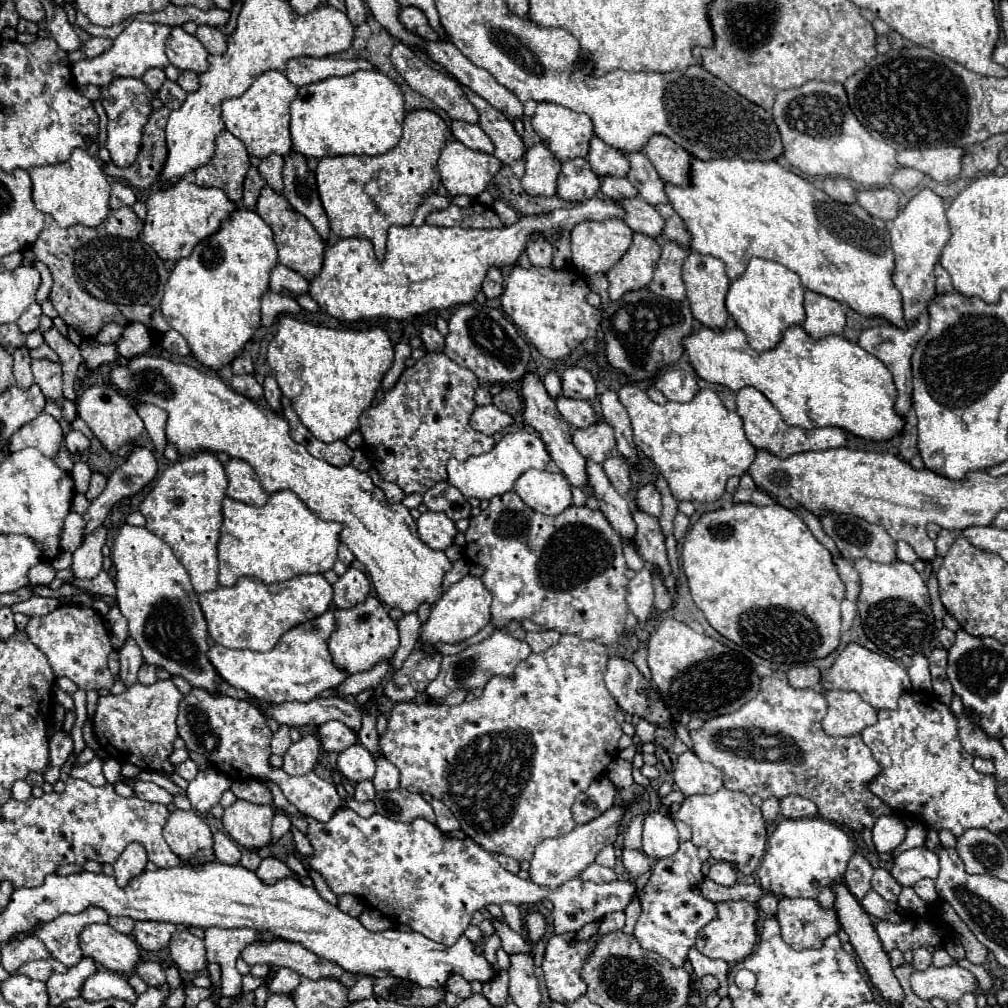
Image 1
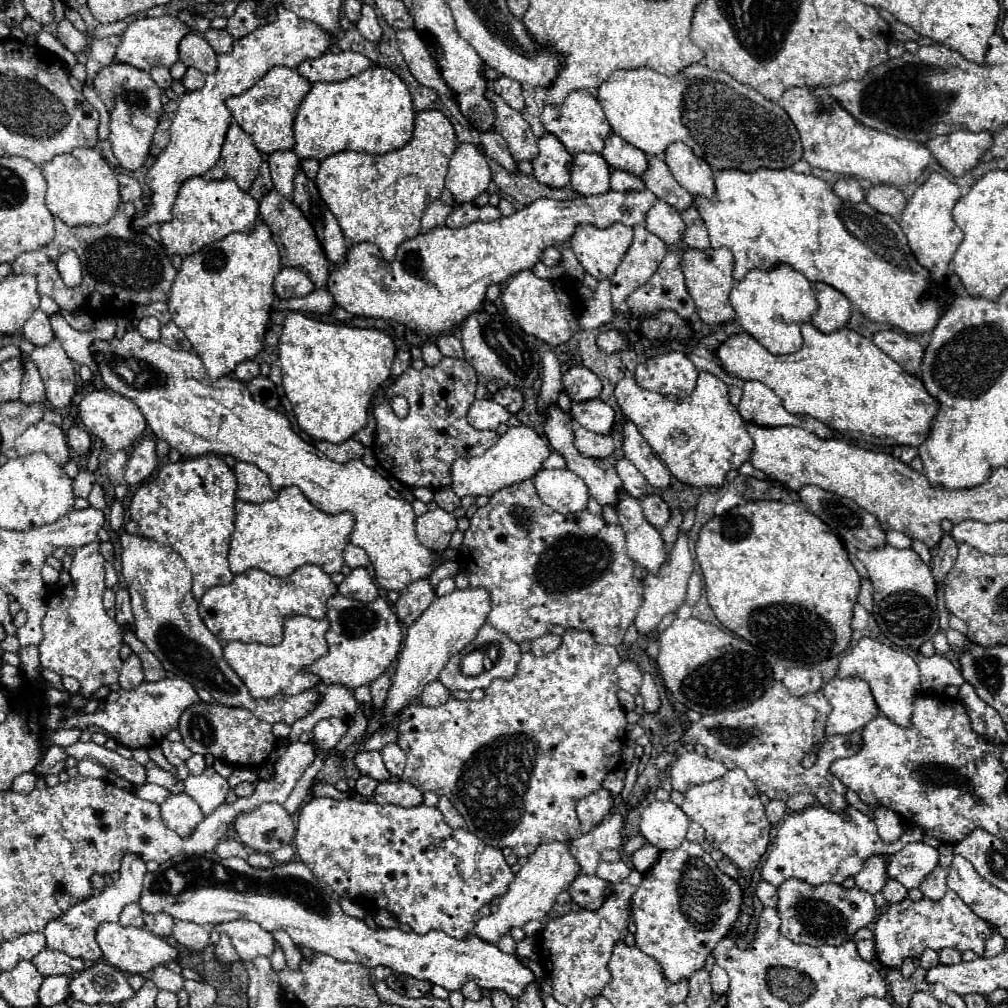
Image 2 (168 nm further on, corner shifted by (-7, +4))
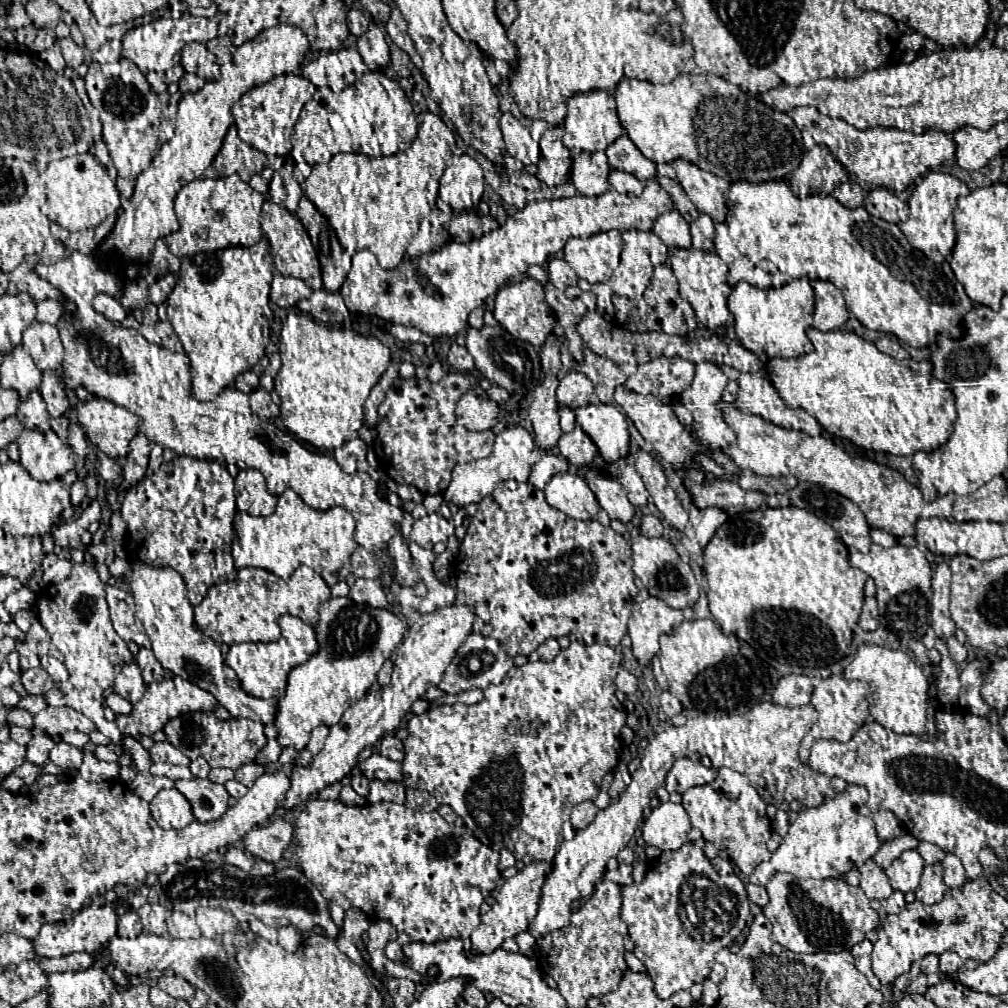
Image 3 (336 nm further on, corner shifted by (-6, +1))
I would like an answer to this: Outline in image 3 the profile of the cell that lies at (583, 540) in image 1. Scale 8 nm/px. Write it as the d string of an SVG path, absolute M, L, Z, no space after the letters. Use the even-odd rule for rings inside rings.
M506 480L502 484L498 484L498 488L494 488L494 492L490 496L486 496L480 504L478 504L478 512L470 518L470 524L466 528L466 536L462 540L462 546L460 550L464 552L464 562L466 566L460 568L458 572L458 580L456 580L456 600L454 604L464 604L464 606L470 606L472 612L474 612L474 626L472 626L472 632L476 634L482 634L482 636L488 636L488 638L494 638L502 644L504 652L514 658L518 654L524 654L528 656L530 652L534 652L544 640L548 638L560 638L560 636L566 636L570 642L580 642L580 644L594 644L594 642L600 642L600 644L608 644L608 646L618 646L622 636L626 634L626 622L630 618L630 612L632 612L632 602L630 598L634 598L638 594L638 588L634 584L634 572L632 572L632 550L630 550L630 544L620 536L616 534L612 528L604 528L598 520L592 520L592 522L582 522L582 520L574 520L574 518L568 518L564 512L552 508L546 498L544 498L544 492L542 490L536 490L528 484L518 484L516 480Z

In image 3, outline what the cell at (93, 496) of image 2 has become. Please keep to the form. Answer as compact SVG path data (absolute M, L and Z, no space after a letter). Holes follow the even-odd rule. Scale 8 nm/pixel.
M92 500L92 502L86 506L86 510L82 512L82 516L76 520L76 524L82 526L82 528L86 528L90 522L98 522L98 518L101 518L101 507L96 500Z

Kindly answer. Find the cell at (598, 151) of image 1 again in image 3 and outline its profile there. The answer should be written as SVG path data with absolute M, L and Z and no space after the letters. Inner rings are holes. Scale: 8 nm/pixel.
M622 134L608 150L606 150L608 162L612 168L624 170L634 174L638 180L650 180L656 176L656 164L648 160L636 146L634 142Z

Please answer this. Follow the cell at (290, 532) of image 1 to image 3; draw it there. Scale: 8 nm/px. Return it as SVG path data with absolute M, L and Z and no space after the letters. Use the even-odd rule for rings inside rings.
M286 490L286 494L278 496L278 506L272 516L264 518L236 512L234 532L232 556L236 568L264 568L288 580L300 564L306 564L318 572L328 586L350 574L350 556L358 546L354 540L354 518L346 508L334 506L328 510L314 510L306 506L294 490Z

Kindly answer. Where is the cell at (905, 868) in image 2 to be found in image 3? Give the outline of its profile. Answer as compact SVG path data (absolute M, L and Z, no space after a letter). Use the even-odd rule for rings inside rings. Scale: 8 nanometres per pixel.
M908 850L900 858L896 858L894 864L890 864L890 868L886 868L884 872L890 878L890 884L894 890L910 892L918 888L922 870L924 870L924 862L920 854L916 850Z

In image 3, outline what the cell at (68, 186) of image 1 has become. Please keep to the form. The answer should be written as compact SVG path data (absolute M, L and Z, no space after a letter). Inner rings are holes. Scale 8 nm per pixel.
M80 154L52 162L46 168L46 194L48 202L44 206L44 214L48 220L70 232L96 228L108 216L116 216L117 219L120 209L120 194L114 182L108 178L106 168L92 154Z

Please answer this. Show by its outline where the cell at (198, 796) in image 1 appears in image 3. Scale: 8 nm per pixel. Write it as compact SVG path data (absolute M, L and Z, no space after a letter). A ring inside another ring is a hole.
M176 780L176 790L190 802L192 816L198 822L218 820L228 808L228 792L224 786L206 780Z

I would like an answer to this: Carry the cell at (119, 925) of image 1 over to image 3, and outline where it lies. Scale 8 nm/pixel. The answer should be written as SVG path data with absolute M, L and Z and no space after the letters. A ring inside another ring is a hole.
M126 912L118 920L118 936L122 936L122 938L134 938L140 932L142 932L142 924L140 924L140 916L136 912Z

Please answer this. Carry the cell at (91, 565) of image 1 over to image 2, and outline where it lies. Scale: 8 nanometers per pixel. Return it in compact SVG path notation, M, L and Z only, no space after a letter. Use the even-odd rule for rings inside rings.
M99 541L75 549L73 565L69 569L75 585L63 589L65 597L49 601L47 615L43 619L43 639L39 643L41 665L59 675L75 677L81 683L81 693L89 695L99 685L117 683L119 677L119 647L121 625L106 612L101 597L105 591L105 557L101 555Z

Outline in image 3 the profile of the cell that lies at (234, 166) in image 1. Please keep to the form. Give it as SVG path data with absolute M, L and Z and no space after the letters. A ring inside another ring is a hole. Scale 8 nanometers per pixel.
M232 124L228 128L228 134L224 138L224 144L216 158L212 160L210 168L203 174L203 177L222 178L230 174L242 174L242 176L252 176L260 174L266 166L266 156L250 146L246 146L238 134L236 126Z

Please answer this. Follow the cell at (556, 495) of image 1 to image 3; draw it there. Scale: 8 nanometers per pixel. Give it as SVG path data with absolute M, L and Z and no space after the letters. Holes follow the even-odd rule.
M570 472L556 474L548 482L544 494L550 506L558 508L570 518L584 520L584 522L598 518L600 504L594 492L588 488L586 480L578 474L570 474Z

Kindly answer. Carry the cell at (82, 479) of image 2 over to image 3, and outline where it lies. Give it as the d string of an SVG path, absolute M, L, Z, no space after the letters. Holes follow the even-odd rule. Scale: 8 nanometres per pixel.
M76 480L70 488L70 502L72 506L80 506L86 498L86 484L82 480Z

